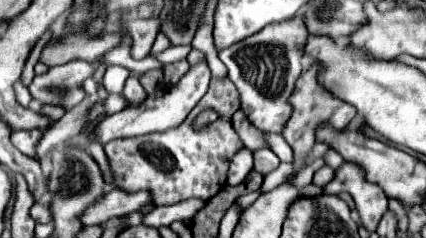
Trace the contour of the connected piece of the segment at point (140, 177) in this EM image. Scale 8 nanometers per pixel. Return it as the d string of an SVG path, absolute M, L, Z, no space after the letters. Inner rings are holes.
M212 76L208 92L194 106L194 110L190 112L186 122L182 122L182 126L166 132L152 132L138 138L108 142L104 150L108 156L110 168L114 172L116 186L128 192L138 192L138 190L150 192L156 206L176 204L188 198L210 200L226 186L230 158L244 148L240 136L232 128L232 114L238 108L240 108L240 100L234 84L228 78ZM204 106L214 108L220 114L220 118L204 130L194 130L192 122Z

